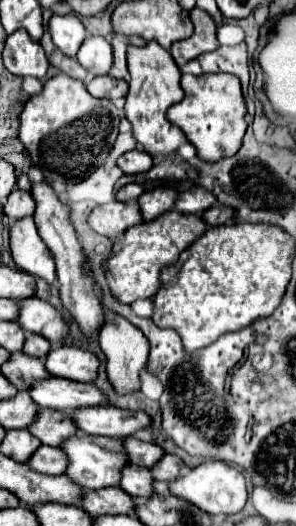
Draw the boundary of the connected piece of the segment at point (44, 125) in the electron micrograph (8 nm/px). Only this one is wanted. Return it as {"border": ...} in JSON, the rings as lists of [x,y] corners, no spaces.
{"border":[[[58,74],[46,80],[40,94],[28,98],[20,114],[20,142],[30,152],[30,160],[44,174],[46,182],[78,184],[98,170],[110,154],[118,136],[120,116],[110,100],[88,94],[80,80]]]}

